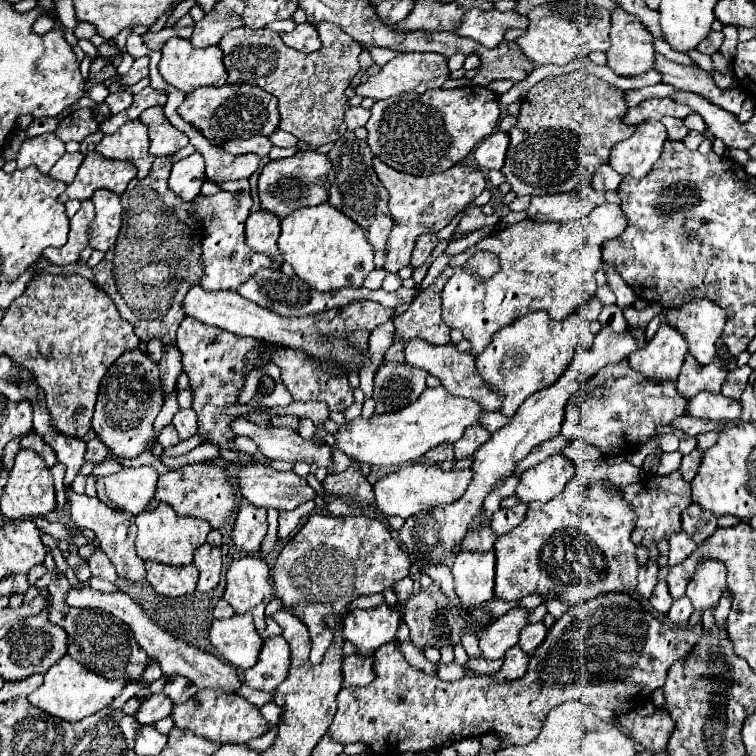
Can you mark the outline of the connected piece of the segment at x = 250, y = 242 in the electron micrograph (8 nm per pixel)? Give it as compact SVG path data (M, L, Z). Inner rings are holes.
M265 210L251 212L245 222L245 242L249 248L255 252L267 254L277 266L283 264L283 256L277 248L277 238L279 238L279 224L281 220ZM281 258L281 262L279 262Z

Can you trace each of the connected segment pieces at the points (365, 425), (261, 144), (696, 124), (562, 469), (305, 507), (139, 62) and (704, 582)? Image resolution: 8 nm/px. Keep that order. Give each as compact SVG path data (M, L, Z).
M443 386L433 390L427 388L415 402L397 412L375 412L371 418L359 416L357 420L345 422L333 434L335 448L355 462L365 462L369 466L381 468L397 468L421 458L427 450L435 448L441 442L455 444L463 436L467 426L479 424L479 414L481 406L473 400L451 396Z
M255 136L249 140L229 140L221 146L229 154L257 154L257 156L267 156L273 148L271 140L265 136Z
M691 114L691 116L687 116L685 120L683 120L683 124L687 126L687 130L695 130L695 132L699 132L699 134L705 134L705 122L701 120L701 116L697 116L697 114Z
M551 456L545 462L525 470L521 474L519 486L515 494L521 502L547 502L549 498L557 496L565 484L571 480L575 468L565 456Z
M305 502L301 506L297 506L291 512L281 512L279 514L279 532L277 532L277 540L289 540L291 532L297 528L299 520L307 514L311 514L311 510L315 508L315 502Z
M141 56L141 58L137 58L137 60L133 62L131 70L129 70L125 76L121 76L117 78L117 80L108 79L103 84L109 87L114 82L121 82L121 84L125 86L131 86L131 84L139 82L139 80L145 78L145 76L149 76L149 58L147 58L147 56Z
M701 558L693 578L687 584L687 596L693 602L695 610L705 612L707 608L715 608L725 590L727 568L723 562L713 558Z

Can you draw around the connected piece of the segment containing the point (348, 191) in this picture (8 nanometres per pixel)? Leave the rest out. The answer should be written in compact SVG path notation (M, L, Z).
M345 132L327 154L333 168L327 176L329 182L329 204L341 210L345 216L355 220L367 236L367 242L373 246L373 254L377 254L377 268L383 268L385 262L385 246L387 236L393 228L393 220L387 208L389 196L385 192L385 186L379 182L375 170L373 170L373 154L367 146L367 142L359 140L353 132Z

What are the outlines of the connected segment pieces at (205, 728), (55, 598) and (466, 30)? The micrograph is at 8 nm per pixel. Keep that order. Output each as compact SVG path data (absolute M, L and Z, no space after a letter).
M199 690L187 702L175 704L171 718L177 728L191 730L193 734L203 736L205 740L219 742L219 744L227 744L227 742L245 744L253 738L263 736L269 730L267 720L261 716L255 704L247 702L243 696L237 696L237 694L223 694L213 690Z
M47 548L45 556L45 568L47 572L57 574L57 578L49 584L49 620L51 624L61 626L67 632L67 654L83 664L87 670L97 672L109 680L113 678L127 678L131 682L137 682L143 674L143 670L149 664L149 656L141 650L141 646L135 642L133 632L129 632L129 626L117 620L115 616L109 616L107 612L95 610L95 608L71 608L65 604L65 592L61 592L61 572L55 570L55 562L51 556L51 550Z
M473 8L461 18L461 26L455 30L457 36L473 38L475 42L495 48L509 28L527 28L527 16L517 14L515 10L479 10Z

